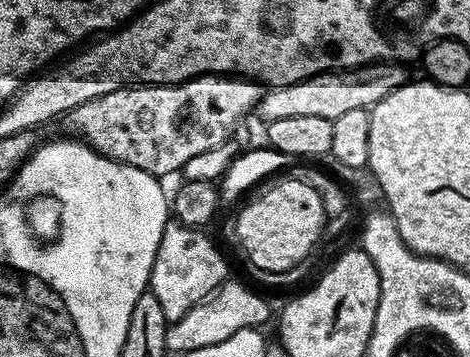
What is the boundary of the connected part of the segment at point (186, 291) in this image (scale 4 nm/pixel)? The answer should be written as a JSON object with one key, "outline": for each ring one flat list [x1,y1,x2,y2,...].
{"outline":[[174,220,168,221,157,248,157,256,153,260,149,283,149,293,157,296,168,323,181,320,189,308,211,297,228,278,227,262,207,232]]}

